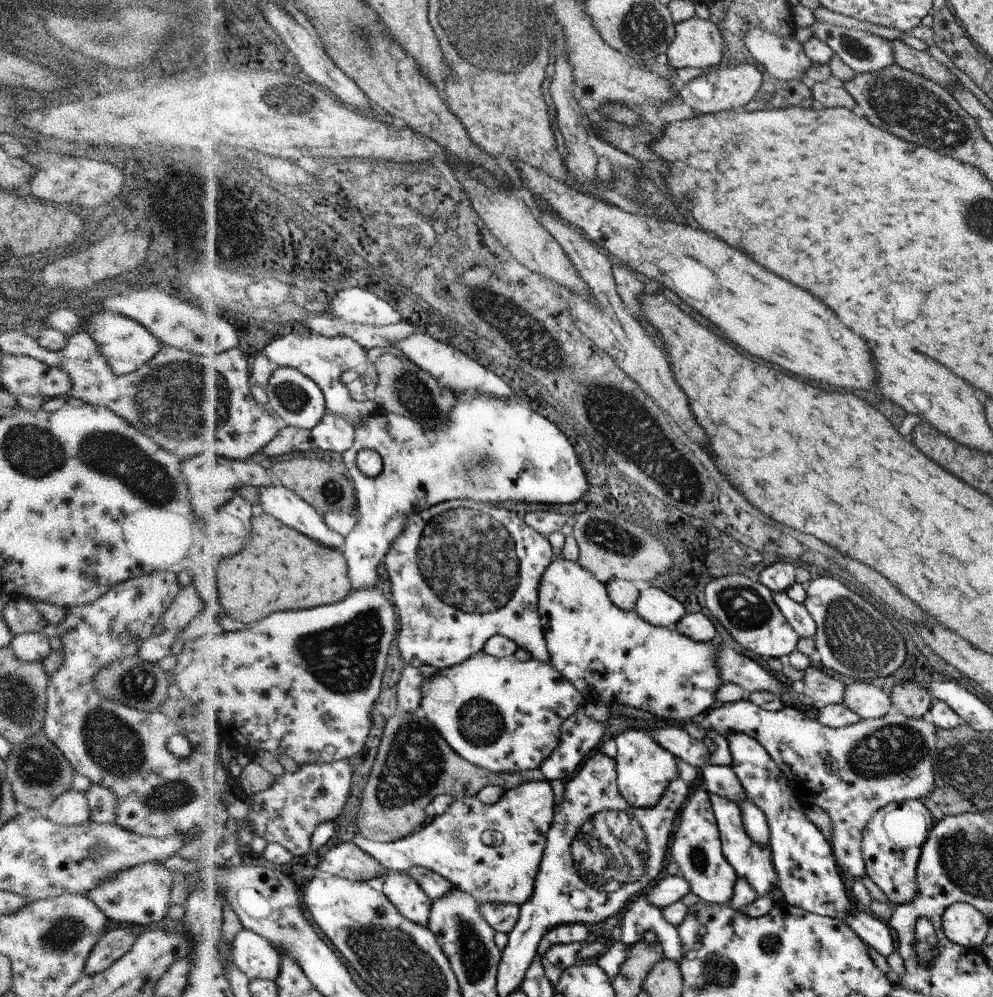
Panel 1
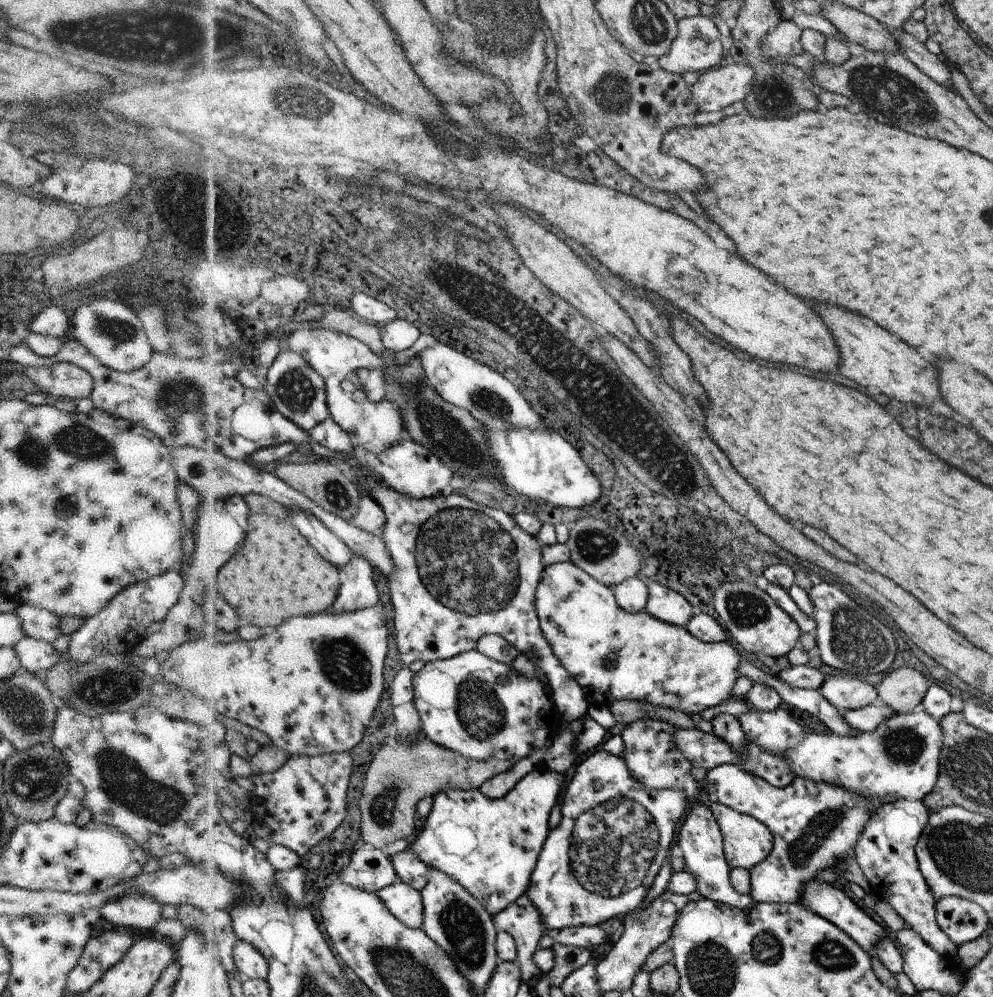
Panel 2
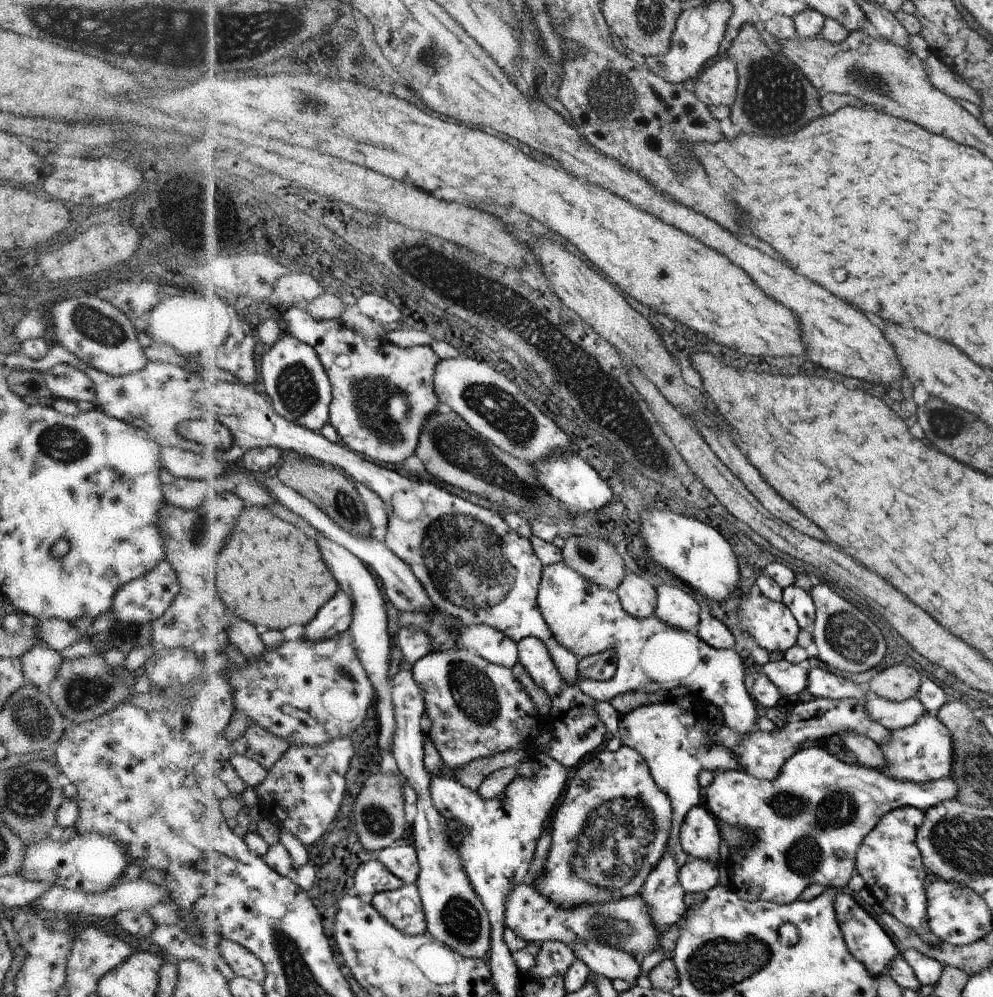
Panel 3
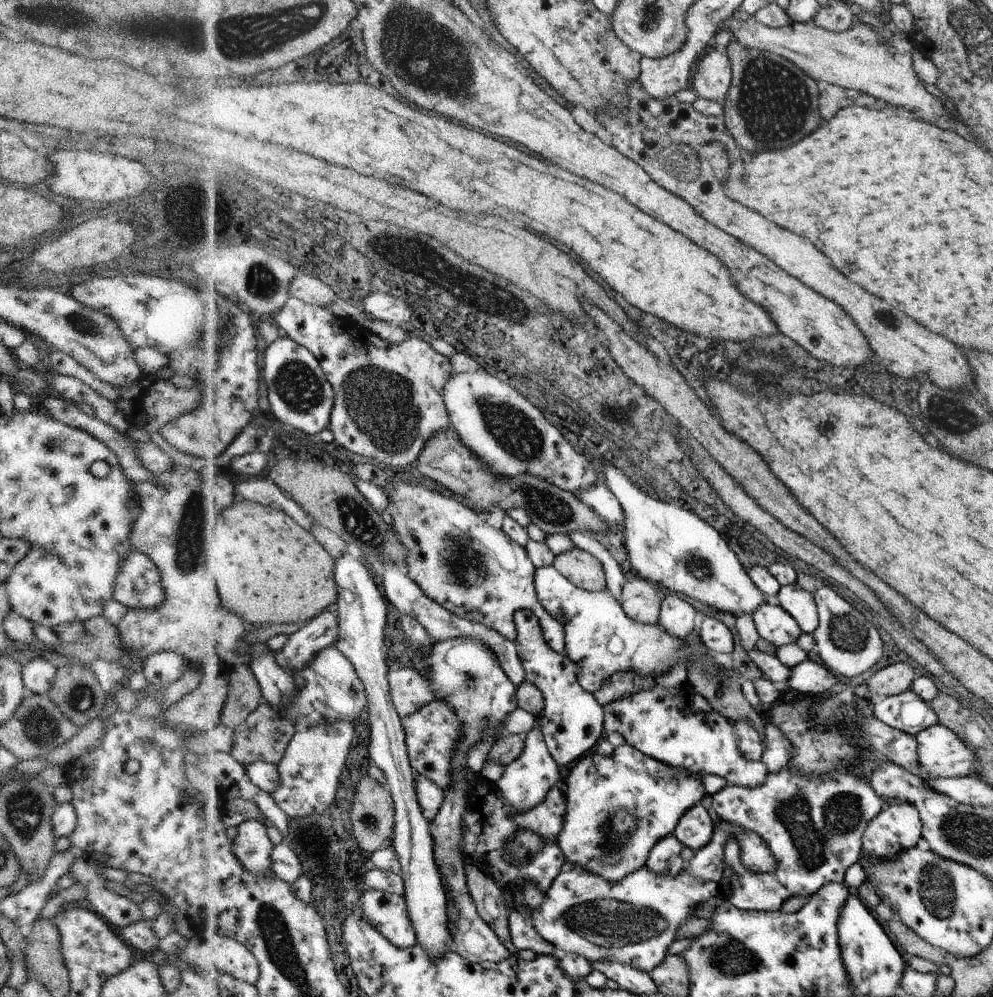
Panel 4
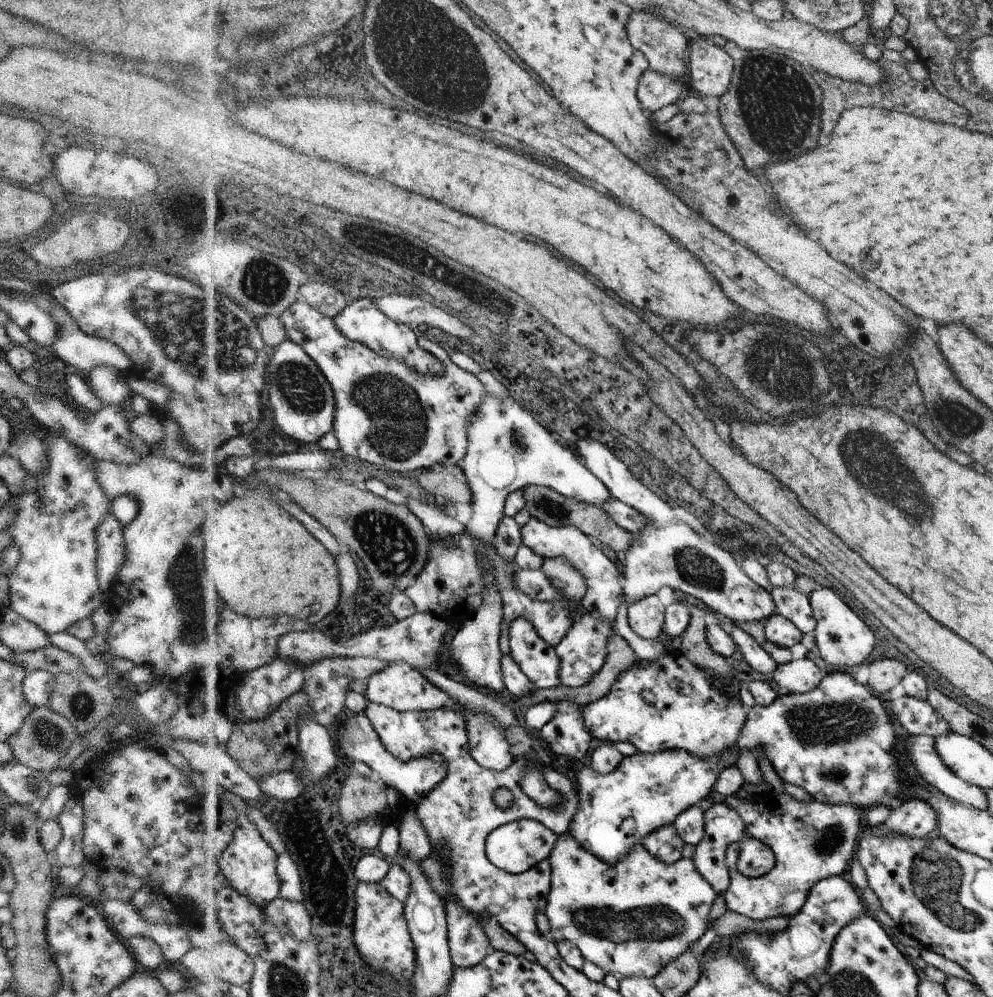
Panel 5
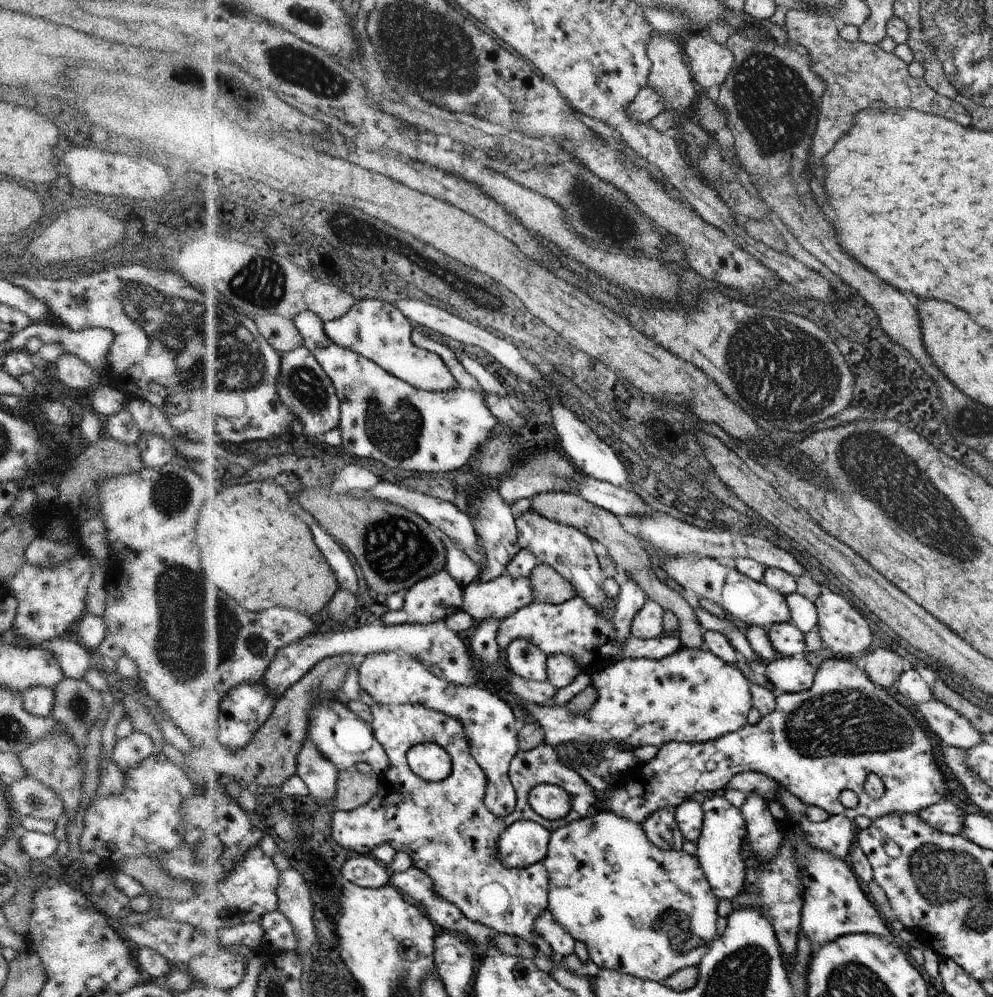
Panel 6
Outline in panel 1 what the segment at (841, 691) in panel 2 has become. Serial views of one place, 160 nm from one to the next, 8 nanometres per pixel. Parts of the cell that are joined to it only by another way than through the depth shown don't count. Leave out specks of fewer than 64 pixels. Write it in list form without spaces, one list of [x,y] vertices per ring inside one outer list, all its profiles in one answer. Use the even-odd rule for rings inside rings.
[[[854,681],[846,685],[842,703],[861,719],[879,719],[893,710],[891,698],[867,681]]]

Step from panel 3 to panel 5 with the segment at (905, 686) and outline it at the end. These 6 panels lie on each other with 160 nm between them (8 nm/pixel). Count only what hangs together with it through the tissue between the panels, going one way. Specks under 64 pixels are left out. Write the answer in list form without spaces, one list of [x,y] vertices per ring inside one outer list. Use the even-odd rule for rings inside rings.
[[[877,656],[875,660],[870,660],[867,670],[866,684],[869,684],[870,688],[879,695],[890,692],[896,684],[900,684],[904,675],[909,672],[900,660],[881,658],[880,656]]]

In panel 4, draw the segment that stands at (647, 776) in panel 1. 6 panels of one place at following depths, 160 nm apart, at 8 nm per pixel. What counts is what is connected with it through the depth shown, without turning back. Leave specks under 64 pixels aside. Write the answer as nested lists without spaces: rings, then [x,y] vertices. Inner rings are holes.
[[[658,683],[651,687],[644,687],[603,706],[604,734],[618,732],[622,734],[628,745],[645,753],[646,756],[654,757],[665,765],[677,769],[686,769],[690,774],[718,775],[725,778],[730,785],[744,788],[754,788],[764,784],[769,776],[769,769],[761,760],[754,762],[746,760],[735,732],[735,722],[719,713],[709,701],[700,698],[700,695],[696,693],[694,696],[687,696],[682,688],[665,688]],[[706,708],[714,710],[714,716],[702,716],[702,714],[696,716],[696,712],[690,712],[690,710],[706,710]]]

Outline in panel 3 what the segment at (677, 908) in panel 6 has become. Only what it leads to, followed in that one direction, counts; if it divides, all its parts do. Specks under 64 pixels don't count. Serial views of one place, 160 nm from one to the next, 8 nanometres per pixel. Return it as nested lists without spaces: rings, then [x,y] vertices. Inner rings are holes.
[[[524,882],[516,884],[506,897],[505,926],[517,932],[518,936],[528,943],[541,944],[544,940],[563,939],[566,945],[574,949],[577,943],[595,940],[623,950],[641,962],[644,956],[660,949],[664,936],[657,931],[642,896],[644,894],[636,893],[610,902],[582,903],[577,904],[577,907],[565,909]]]

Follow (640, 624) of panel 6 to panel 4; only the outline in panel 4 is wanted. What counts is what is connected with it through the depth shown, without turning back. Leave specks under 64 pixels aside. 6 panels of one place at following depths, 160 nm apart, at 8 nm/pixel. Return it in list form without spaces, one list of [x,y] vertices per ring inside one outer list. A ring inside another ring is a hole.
[[[636,576],[624,583],[621,607],[626,616],[643,625],[658,625],[662,595],[659,590]]]

